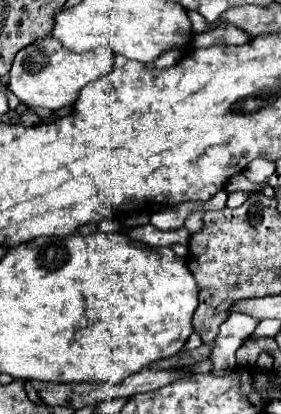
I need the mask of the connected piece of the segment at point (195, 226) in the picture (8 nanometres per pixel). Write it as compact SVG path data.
M203 211L193 212L190 217L186 220L184 227L189 231L190 234L198 232L203 226L202 216Z

